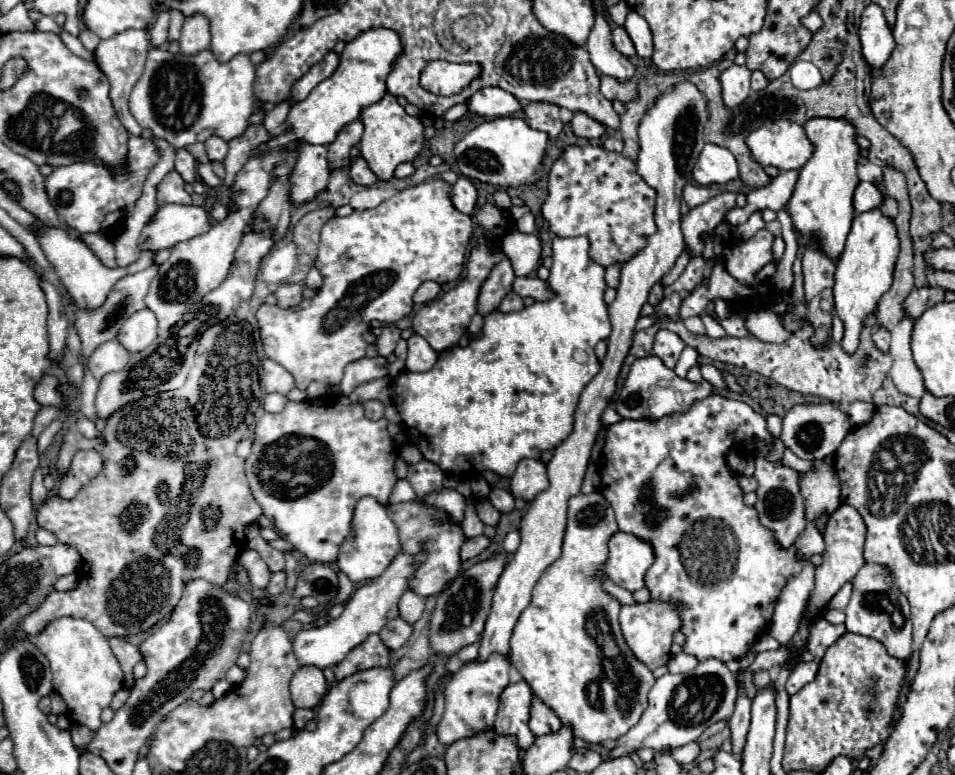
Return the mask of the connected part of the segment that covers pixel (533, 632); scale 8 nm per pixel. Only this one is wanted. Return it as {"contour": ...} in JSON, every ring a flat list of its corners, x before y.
{"contour":[[600,491,574,495,570,499,568,527,560,561,556,561,556,565,552,565,552,569,548,569,548,573,544,573,544,577,536,583,532,603,520,615,510,641,510,661,532,687,534,695,558,715,562,725,572,729,576,739,582,739,586,743,616,739,632,729,648,707,646,695,656,681,652,671,634,657,622,637,618,625,620,603,604,593,600,581,594,577,596,573,600,573,600,565,604,565,608,557,608,537,612,537,612,533,616,531,618,525,612,505]]}

